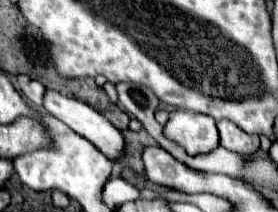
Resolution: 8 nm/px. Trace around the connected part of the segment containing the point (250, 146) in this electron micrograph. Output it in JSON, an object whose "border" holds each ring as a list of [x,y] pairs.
{"border":[[[220,120],[218,122],[218,132],[220,132],[220,144],[232,152],[240,152],[240,154],[254,154],[260,148],[260,138],[258,136],[250,136],[244,130],[236,128],[236,124],[228,122],[228,120]]]}

